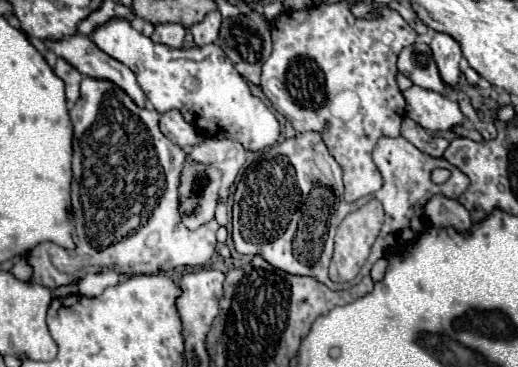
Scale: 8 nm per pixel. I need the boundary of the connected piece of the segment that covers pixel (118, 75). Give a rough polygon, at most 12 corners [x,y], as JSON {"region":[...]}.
{"region":[[90,36],[44,42],[80,74],[118,84],[144,108],[146,96],[122,62],[98,50]]}

